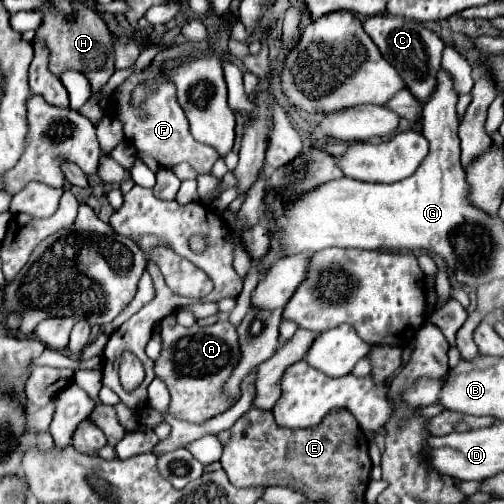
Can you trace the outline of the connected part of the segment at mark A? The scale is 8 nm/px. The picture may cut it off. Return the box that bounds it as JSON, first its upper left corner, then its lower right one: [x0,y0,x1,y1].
[156,316,240,422]

